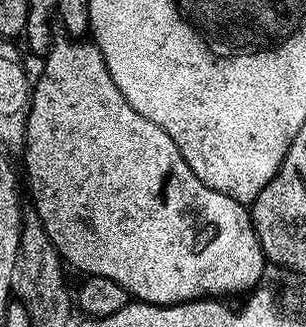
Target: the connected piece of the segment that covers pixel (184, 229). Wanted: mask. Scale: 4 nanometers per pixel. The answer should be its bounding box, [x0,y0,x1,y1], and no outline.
[25,39,265,304]

